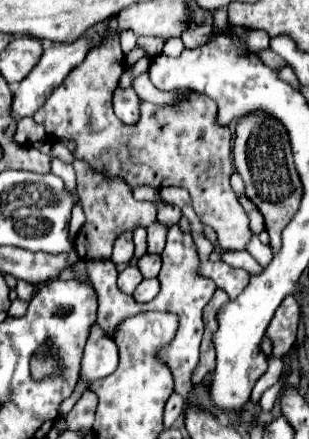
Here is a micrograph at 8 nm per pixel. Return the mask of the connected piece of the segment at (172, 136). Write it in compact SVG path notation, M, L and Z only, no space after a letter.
M117 35L103 39L100 46L87 53L85 61L67 75L67 79L51 93L45 105L33 115L35 123L45 127L47 139L55 139L65 145L73 143L75 159L89 163L93 171L105 177L123 179L131 189L139 185L149 185L153 189L163 189L163 187L187 189L197 217L201 219L203 225L209 225L215 229L221 249L243 251L251 241L253 231L249 227L249 217L231 187L231 175L235 173L233 153L231 153L231 131L227 125L221 125L217 121L217 103L197 93L187 93L173 105L155 105L155 103L141 101L139 121L135 125L125 125L113 113L112 105L114 90L124 71L123 63L116 58L120 55L120 40Z

